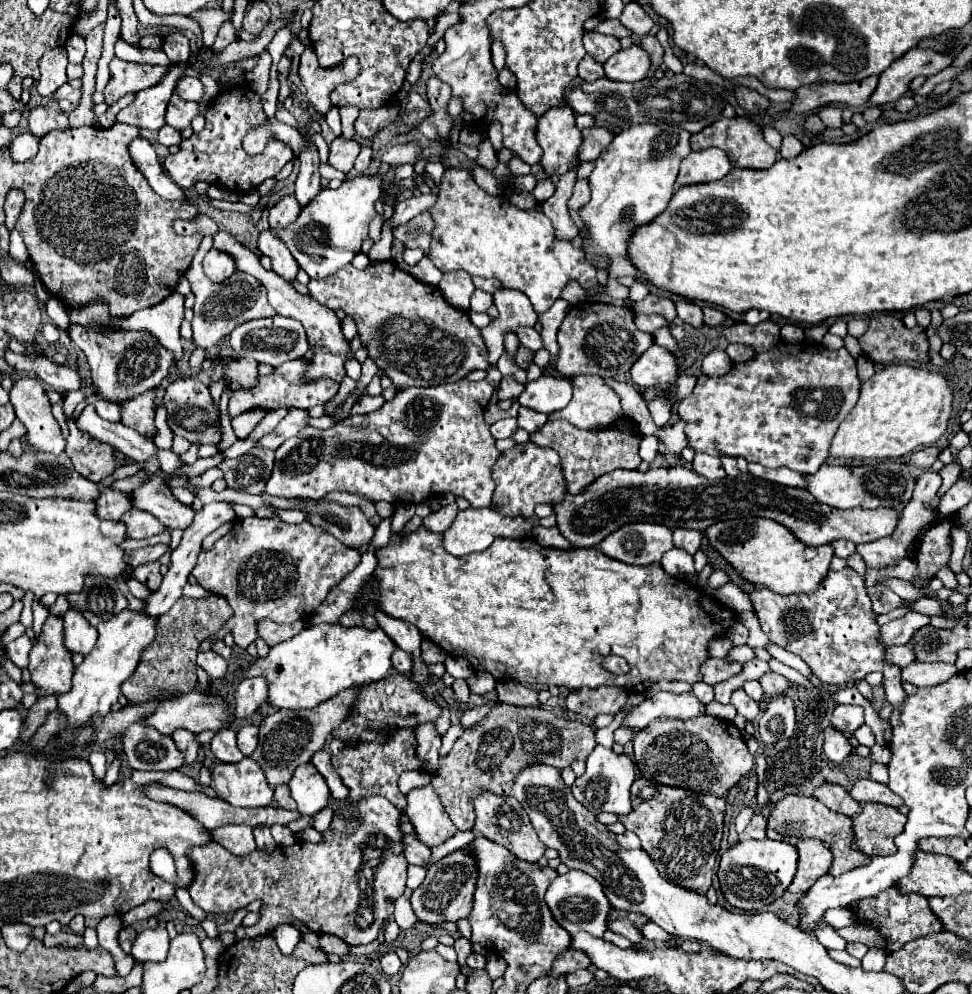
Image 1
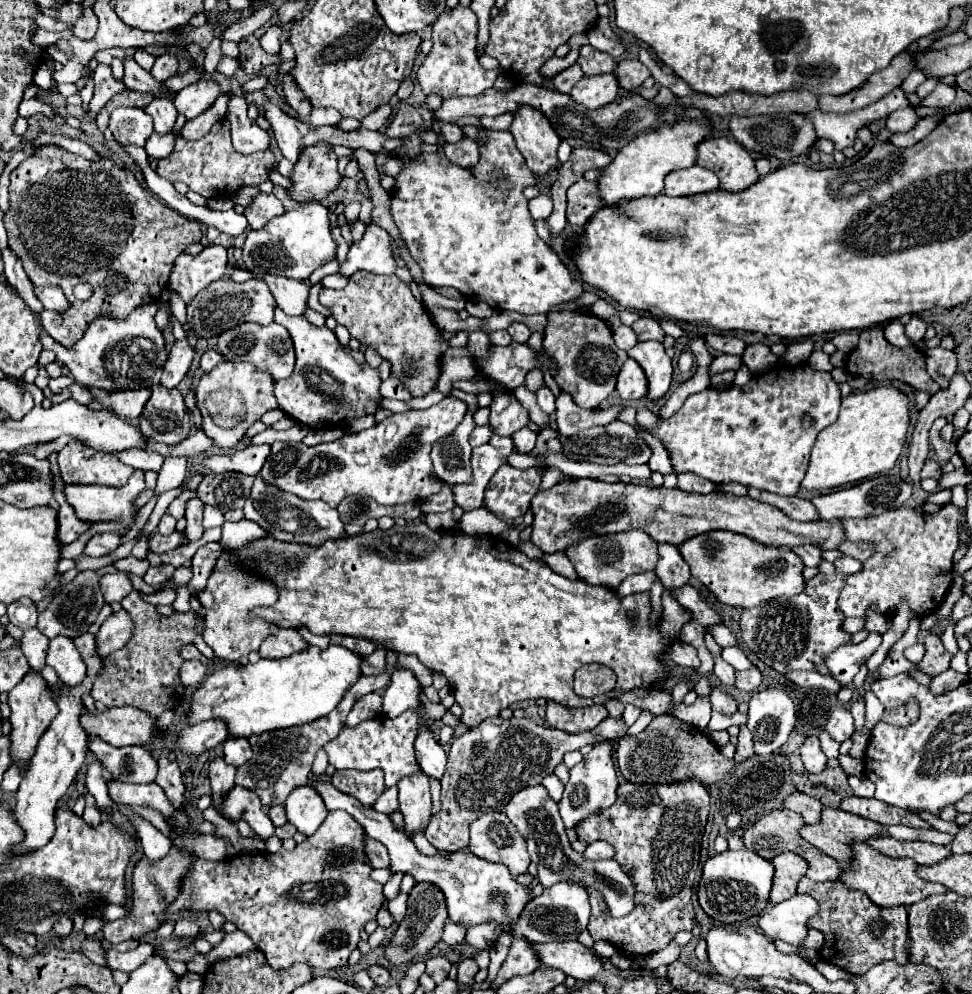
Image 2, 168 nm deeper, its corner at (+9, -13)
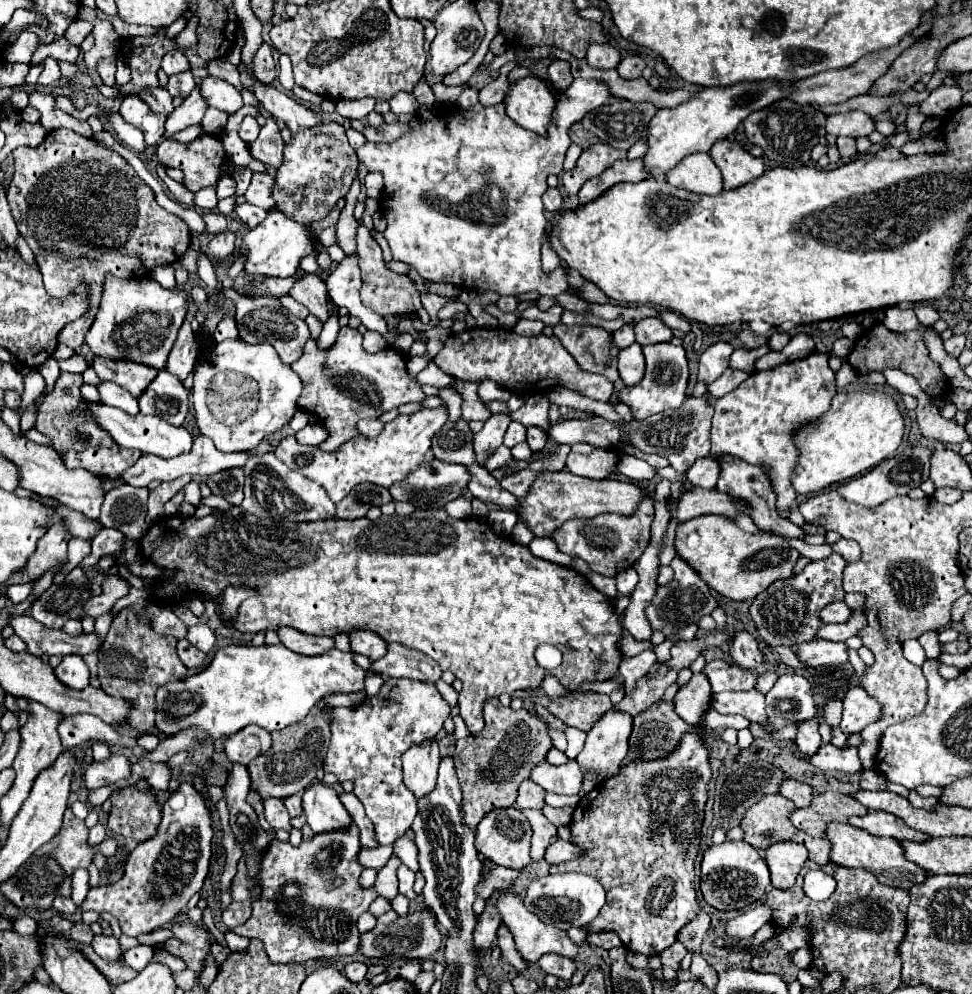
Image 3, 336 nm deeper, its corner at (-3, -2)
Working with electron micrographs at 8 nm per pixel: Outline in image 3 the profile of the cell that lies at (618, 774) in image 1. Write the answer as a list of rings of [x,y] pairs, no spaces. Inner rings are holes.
[[[610,709],[594,727],[592,731],[588,733],[588,739],[586,739],[586,747],[582,749],[582,753],[576,757],[580,761],[580,767],[584,771],[584,781],[582,781],[582,787],[580,787],[580,793],[574,795],[574,797],[554,797],[554,793],[548,793],[546,795],[546,803],[550,807],[576,807],[580,803],[582,797],[586,797],[592,789],[596,789],[598,785],[602,785],[604,781],[612,779],[618,775],[620,767],[622,767],[622,761],[628,753],[628,737],[630,737],[630,731],[632,731],[632,717],[628,717],[628,713],[620,713],[616,709]]]

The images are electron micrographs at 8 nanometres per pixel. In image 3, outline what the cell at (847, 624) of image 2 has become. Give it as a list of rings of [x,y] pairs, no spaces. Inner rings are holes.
[[[842,601],[842,603],[830,603],[820,611],[820,617],[824,623],[844,623],[852,617],[852,609]]]

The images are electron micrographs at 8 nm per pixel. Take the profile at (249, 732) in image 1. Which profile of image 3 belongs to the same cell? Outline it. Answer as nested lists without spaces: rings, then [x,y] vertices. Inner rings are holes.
[[[248,725],[246,729],[240,729],[240,733],[234,733],[226,739],[224,751],[232,763],[242,763],[248,765],[254,757],[260,753],[266,753],[270,749],[270,733],[256,727]]]

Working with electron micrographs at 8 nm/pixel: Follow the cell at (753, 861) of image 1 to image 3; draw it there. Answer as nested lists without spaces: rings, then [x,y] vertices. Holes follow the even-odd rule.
[[[724,841],[722,845],[712,845],[702,859],[702,875],[700,875],[700,889],[704,895],[704,901],[720,911],[734,911],[744,909],[754,903],[760,903],[766,899],[766,893],[770,891],[770,869],[760,855],[758,849],[754,849],[746,841]]]

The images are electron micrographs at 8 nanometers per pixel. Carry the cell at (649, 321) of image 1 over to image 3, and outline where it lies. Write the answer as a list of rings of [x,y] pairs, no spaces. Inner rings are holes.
[[[624,325],[622,329],[614,331],[614,341],[616,341],[616,345],[618,345],[620,349],[630,347],[630,345],[636,341],[636,333],[634,333],[632,325]]]

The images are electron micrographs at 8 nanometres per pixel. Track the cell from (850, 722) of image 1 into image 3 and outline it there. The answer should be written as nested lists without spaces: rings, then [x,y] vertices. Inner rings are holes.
[[[854,687],[844,697],[844,713],[840,729],[846,735],[860,733],[866,725],[880,719],[880,705],[862,689]]]

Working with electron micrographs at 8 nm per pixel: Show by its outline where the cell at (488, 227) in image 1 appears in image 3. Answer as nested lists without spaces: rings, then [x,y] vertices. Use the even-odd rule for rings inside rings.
[[[574,79],[574,83],[558,97],[558,105],[554,111],[554,119],[552,125],[548,129],[548,137],[542,139],[536,133],[524,131],[520,129],[520,125],[516,125],[508,115],[506,115],[506,105],[494,105],[494,107],[482,107],[480,103],[472,109],[460,109],[460,107],[440,107],[436,119],[432,121],[422,121],[420,117],[416,117],[410,125],[412,131],[404,133],[396,143],[388,145],[388,143],[366,143],[364,147],[360,147],[356,151],[358,159],[368,167],[368,171],[380,171],[384,175],[384,193],[380,197],[380,211],[384,211],[384,217],[388,221],[388,227],[384,231],[384,237],[392,249],[392,257],[394,261],[404,261],[408,265],[412,265],[424,279],[430,281],[440,281],[440,283],[452,283],[464,289],[474,289],[474,291],[496,291],[500,295],[522,295],[528,291],[538,291],[540,295],[550,295],[550,297],[558,297],[560,293],[568,291],[568,273],[562,265],[558,265],[552,273],[544,273],[542,269],[542,261],[540,261],[540,247],[542,241],[546,237],[546,233],[550,231],[550,221],[544,215],[544,205],[542,205],[542,193],[546,191],[546,179],[548,175],[558,175],[562,173],[562,163],[564,163],[564,153],[568,149],[568,145],[572,143],[568,137],[568,129],[572,123],[580,121],[584,117],[584,113],[592,111],[594,107],[600,107],[604,103],[612,101],[612,93],[610,87],[600,81],[600,79]]]

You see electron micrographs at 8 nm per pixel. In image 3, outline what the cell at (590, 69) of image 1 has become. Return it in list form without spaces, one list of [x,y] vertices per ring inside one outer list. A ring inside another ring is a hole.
[[[554,61],[548,67],[548,83],[552,83],[552,89],[564,91],[568,89],[568,85],[572,85],[572,81],[574,77],[572,77],[568,61]]]

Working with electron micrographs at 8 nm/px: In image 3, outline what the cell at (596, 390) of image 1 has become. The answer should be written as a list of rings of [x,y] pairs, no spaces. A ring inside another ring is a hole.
[[[718,341],[714,345],[710,345],[698,361],[698,381],[710,385],[714,383],[726,369],[728,369],[728,359],[732,355],[734,347],[730,343]]]

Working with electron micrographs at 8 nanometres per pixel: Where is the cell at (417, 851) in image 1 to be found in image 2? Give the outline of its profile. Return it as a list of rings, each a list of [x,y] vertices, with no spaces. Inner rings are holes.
[[[364,836],[364,850],[368,852],[368,860],[370,860],[372,868],[388,868],[388,866],[390,866],[388,850],[386,850],[386,846],[380,844],[378,840]]]

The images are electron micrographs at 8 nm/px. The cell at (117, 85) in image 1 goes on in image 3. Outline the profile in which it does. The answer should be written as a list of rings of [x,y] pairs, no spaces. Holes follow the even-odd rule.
[[[102,59],[98,63],[98,73],[104,79],[104,85],[110,85],[110,87],[116,85],[116,77],[114,77],[116,75],[116,61],[114,59]]]

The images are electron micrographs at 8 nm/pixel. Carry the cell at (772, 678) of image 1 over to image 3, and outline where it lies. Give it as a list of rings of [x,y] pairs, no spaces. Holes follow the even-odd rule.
[[[746,631],[734,635],[730,655],[732,655],[734,663],[742,669],[758,669],[764,663],[764,655],[762,655],[756,639]]]

